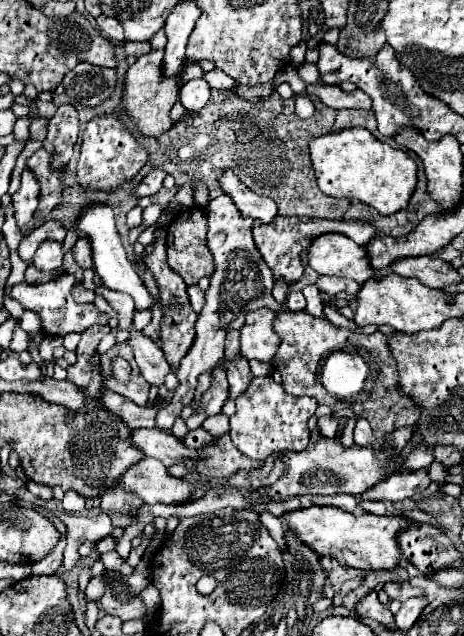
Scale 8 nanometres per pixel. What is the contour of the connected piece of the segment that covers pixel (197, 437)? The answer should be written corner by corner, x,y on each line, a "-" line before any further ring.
204,428
192,430
192,432
186,436
186,440
184,440
184,444
188,444
188,448
196,448
196,450
206,448
206,446
212,446
214,442
216,442
216,438
214,438
210,432
206,432

